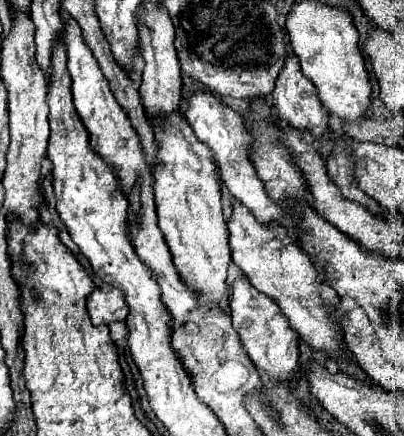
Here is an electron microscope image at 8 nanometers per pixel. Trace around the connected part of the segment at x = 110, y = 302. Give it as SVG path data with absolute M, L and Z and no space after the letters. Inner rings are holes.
M94 289L86 297L86 309L94 325L110 325L128 317L128 305L118 289Z

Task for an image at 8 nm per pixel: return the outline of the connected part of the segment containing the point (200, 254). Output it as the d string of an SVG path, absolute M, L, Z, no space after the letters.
M172 115L164 121L164 127L156 127L154 123L152 127L160 145L158 169L154 171L158 225L170 247L174 265L184 285L190 287L190 291L194 291L206 307L220 307L230 313L228 301L232 293L226 279L232 255L228 247L228 229L222 215L220 179L216 175L218 169L214 157L180 115Z

